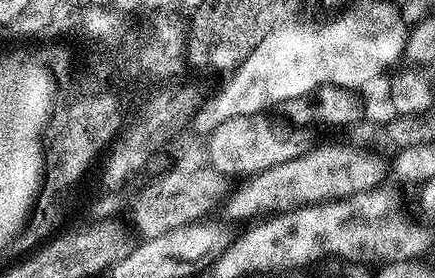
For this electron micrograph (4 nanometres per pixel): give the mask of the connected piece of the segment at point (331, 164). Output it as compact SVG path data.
M322 143L312 147L301 157L275 163L269 169L250 176L250 179L244 182L247 184L227 197L226 218L255 221L260 217L278 215L280 211L291 211L294 207L328 203L384 186L389 175L388 156L371 155L369 148L358 147L355 143Z

